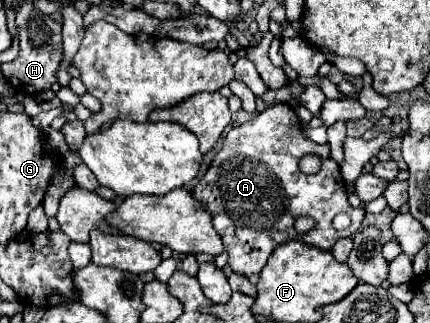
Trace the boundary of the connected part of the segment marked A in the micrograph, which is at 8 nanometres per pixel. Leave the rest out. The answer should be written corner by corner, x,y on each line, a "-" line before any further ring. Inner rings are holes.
273,104
249,122
231,128
223,140
223,148
211,160
205,176
191,194
211,212
213,226
229,254
229,266
233,272
245,276
259,274
271,252
291,240
331,250
339,238
353,236
365,216
365,210
353,210
349,206
339,166
329,158
329,146
309,140
299,116
287,104
-
307,154
321,158
321,170
317,174
301,172
299,162
-
341,212
351,216
347,230
335,230
331,224
-
299,214
315,220
315,228
309,234
295,232
293,220

